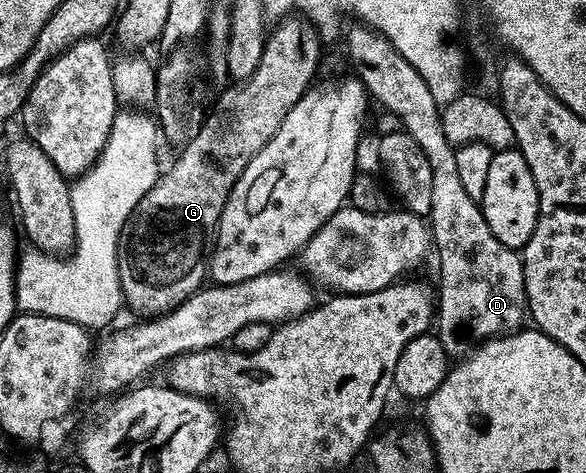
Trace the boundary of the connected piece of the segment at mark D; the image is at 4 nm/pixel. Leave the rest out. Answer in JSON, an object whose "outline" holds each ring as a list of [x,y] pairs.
{"outline":[[[352,23],[352,26],[347,26],[346,32],[343,34],[342,42],[348,48],[348,57],[352,60],[355,76],[359,77],[360,82],[363,83],[364,88],[368,91],[368,96],[373,102],[380,104],[381,110],[388,110],[396,113],[401,119],[403,125],[403,132],[416,140],[418,147],[422,147],[422,151],[426,155],[426,159],[430,163],[430,171],[432,172],[432,187],[430,195],[430,211],[427,215],[427,222],[432,230],[432,243],[434,246],[434,257],[440,260],[440,293],[438,289],[438,308],[434,313],[434,325],[438,330],[438,336],[442,347],[446,347],[446,351],[450,355],[464,355],[469,352],[477,343],[481,341],[489,341],[491,337],[502,337],[505,333],[514,333],[521,328],[526,321],[526,298],[524,296],[524,262],[521,254],[515,249],[506,247],[502,243],[498,243],[494,231],[490,231],[490,223],[486,223],[484,213],[480,210],[480,206],[474,199],[470,199],[470,195],[466,195],[466,191],[462,188],[462,182],[458,176],[458,166],[456,164],[456,149],[446,139],[445,133],[442,131],[442,123],[440,122],[441,106],[436,104],[434,95],[430,95],[430,87],[426,87],[426,79],[422,79],[422,75],[418,75],[418,71],[414,71],[414,67],[410,67],[410,63],[406,63],[406,59],[402,59],[399,51],[392,46],[390,39],[381,37],[375,29],[368,28],[363,23]]]}

